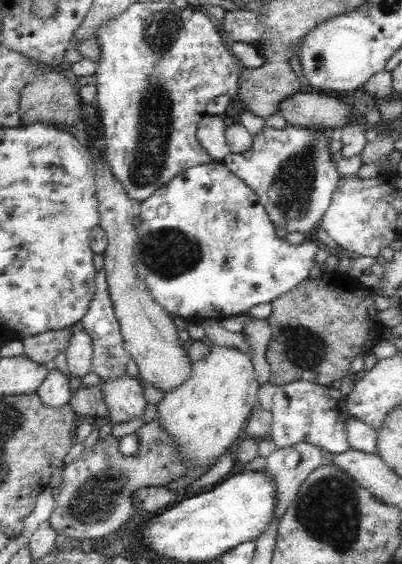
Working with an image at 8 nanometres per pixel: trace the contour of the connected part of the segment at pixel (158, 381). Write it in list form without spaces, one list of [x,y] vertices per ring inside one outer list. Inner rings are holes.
[[[97,146],[89,150],[93,154],[95,162],[95,176],[97,176],[97,196],[99,196],[99,226],[107,232],[109,246],[105,250],[105,268],[107,284],[111,302],[115,306],[115,316],[121,326],[125,350],[131,354],[131,360],[139,368],[139,380],[147,386],[153,386],[155,390],[163,392],[165,396],[173,390],[177,390],[191,374],[193,374],[193,362],[189,360],[189,350],[183,350],[185,342],[179,342],[177,328],[171,320],[171,314],[165,312],[149,294],[145,282],[139,278],[137,262],[135,262],[135,244],[137,244],[137,228],[133,226],[133,218],[137,218],[137,204],[131,202],[127,196],[127,190],[119,180],[115,180],[115,172],[111,172],[111,166],[107,166],[107,158]]]

